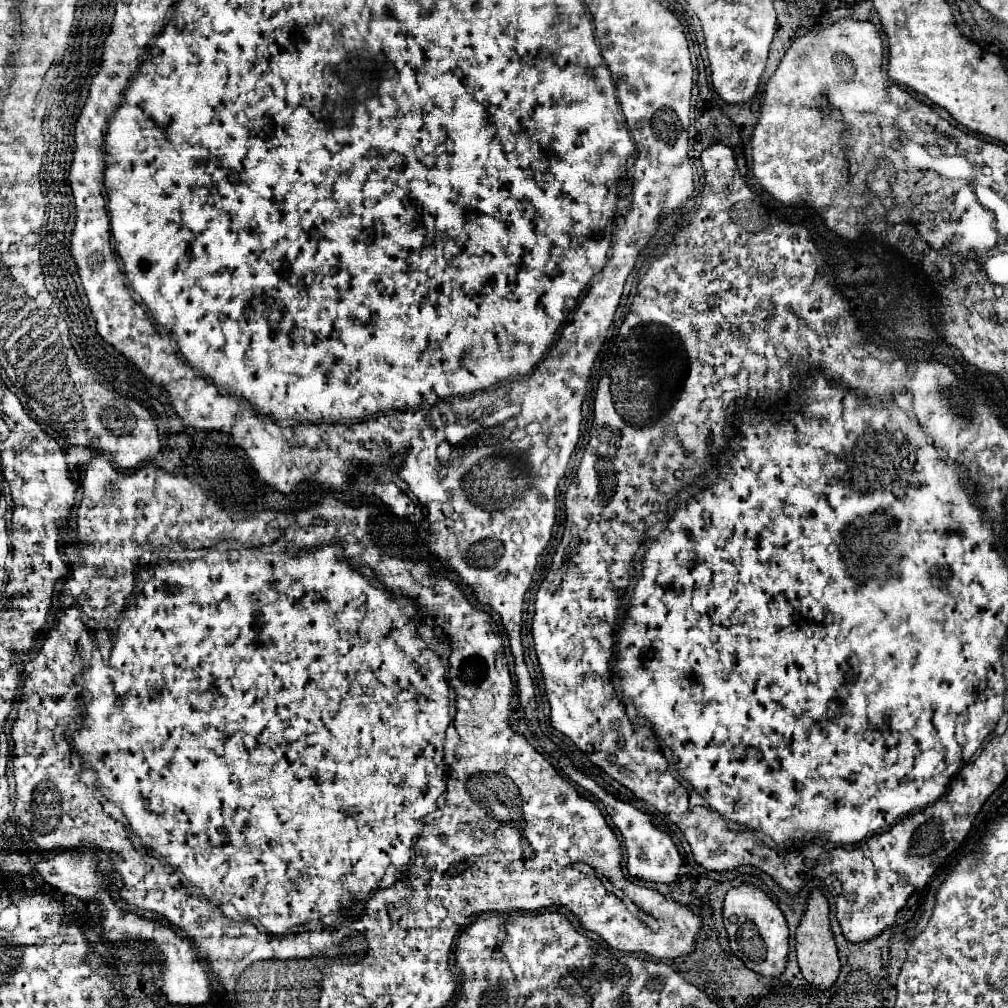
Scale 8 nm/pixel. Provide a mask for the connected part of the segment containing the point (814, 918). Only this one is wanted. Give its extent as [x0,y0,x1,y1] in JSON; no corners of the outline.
[796,889,840,991]

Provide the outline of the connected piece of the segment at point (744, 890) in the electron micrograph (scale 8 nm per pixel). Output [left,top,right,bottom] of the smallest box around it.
[724,885,788,977]

